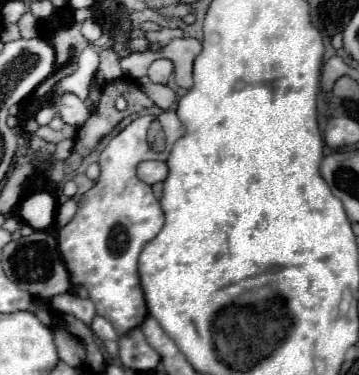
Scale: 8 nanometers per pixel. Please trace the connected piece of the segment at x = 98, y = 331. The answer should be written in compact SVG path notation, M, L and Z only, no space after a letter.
M97 315L97 317L93 319L93 323L91 323L91 329L93 329L93 333L103 341L105 349L109 351L109 355L111 355L111 357L117 357L117 333L115 333L113 325L111 325L107 319L103 319L103 317Z

